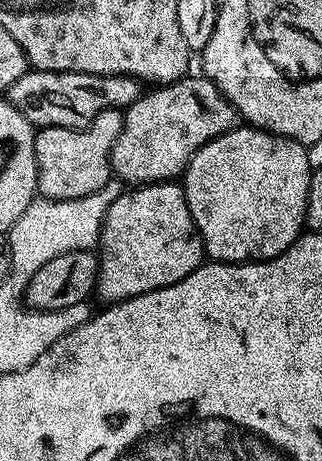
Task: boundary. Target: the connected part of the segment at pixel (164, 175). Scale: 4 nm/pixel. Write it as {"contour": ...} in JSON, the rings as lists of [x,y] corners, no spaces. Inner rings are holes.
{"contour":[[[184,77],[173,83],[156,86],[151,92],[140,94],[139,99],[128,104],[122,112],[123,124],[111,147],[111,170],[127,185],[146,185],[175,181],[186,172],[191,158],[210,139],[216,139],[236,126],[237,112],[215,89],[215,84],[206,77]]]}

